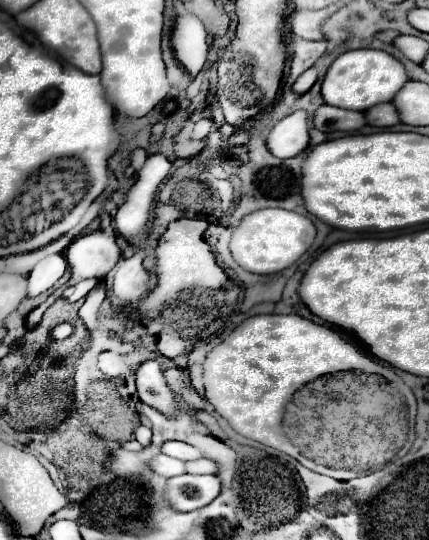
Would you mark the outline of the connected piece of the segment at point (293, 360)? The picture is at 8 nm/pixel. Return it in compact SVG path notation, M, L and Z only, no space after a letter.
M260 314L246 318L206 356L204 396L238 434L276 448L314 470L314 460L306 460L306 456L282 436L282 412L290 402L290 396L294 396L302 384L308 384L326 372L342 372L342 368L366 368L366 372L374 372L374 360L360 354L332 328L300 316Z

